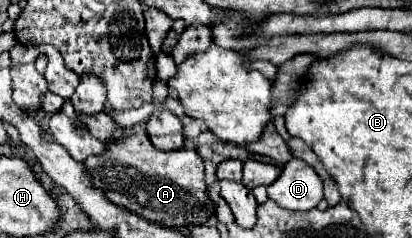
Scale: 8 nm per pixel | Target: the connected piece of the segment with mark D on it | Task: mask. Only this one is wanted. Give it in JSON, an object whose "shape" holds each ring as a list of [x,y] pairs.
{"shape":[[[292,158],[280,178],[268,186],[268,196],[286,210],[310,210],[324,198],[324,186],[312,166]]]}

